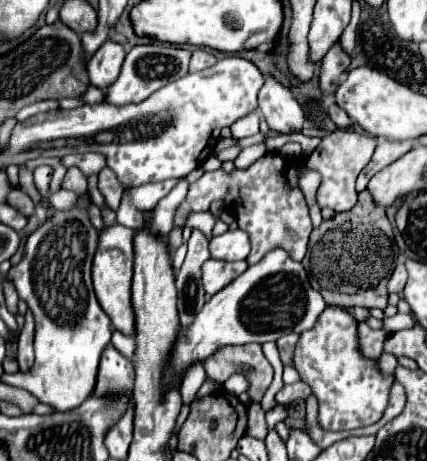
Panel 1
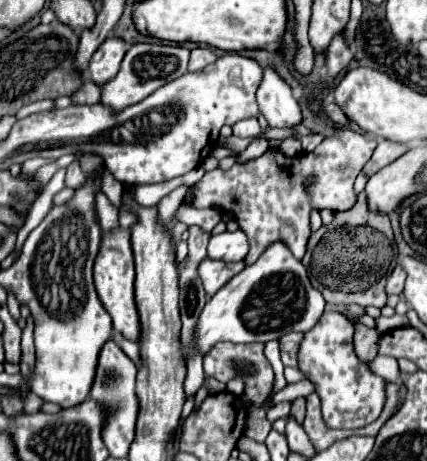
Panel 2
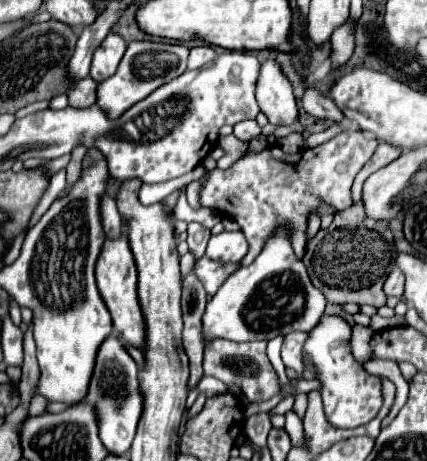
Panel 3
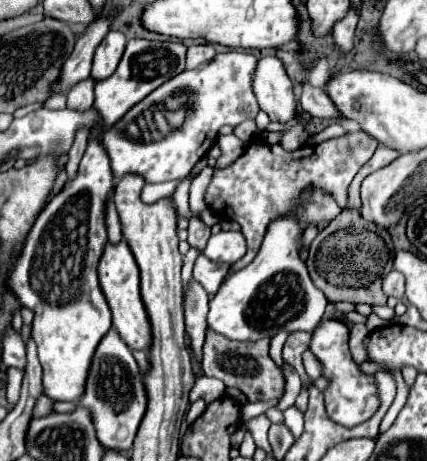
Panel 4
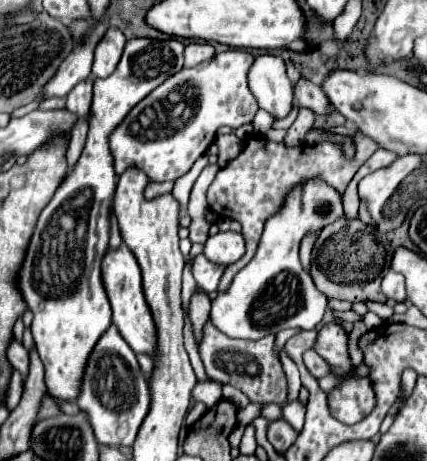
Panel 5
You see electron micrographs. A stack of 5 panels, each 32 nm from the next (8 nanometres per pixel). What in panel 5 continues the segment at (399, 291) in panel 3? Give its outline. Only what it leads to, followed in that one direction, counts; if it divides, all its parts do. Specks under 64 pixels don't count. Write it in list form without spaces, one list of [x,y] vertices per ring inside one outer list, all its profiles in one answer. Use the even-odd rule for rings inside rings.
[[[388,270],[384,280],[382,280],[382,292],[386,298],[392,298],[396,302],[406,300],[406,286],[404,286],[404,276]]]

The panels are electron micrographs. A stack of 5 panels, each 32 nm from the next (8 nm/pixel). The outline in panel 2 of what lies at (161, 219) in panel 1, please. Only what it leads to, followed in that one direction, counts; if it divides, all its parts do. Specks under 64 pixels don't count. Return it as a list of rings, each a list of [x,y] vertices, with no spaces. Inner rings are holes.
[[[180,186],[180,188],[176,188],[172,194],[168,194],[160,204],[158,204],[158,212],[160,212],[160,222],[164,222],[164,224],[172,224],[172,220],[174,220],[174,212],[176,212],[176,208],[178,208],[178,204],[182,202],[182,198],[186,196],[186,186]]]

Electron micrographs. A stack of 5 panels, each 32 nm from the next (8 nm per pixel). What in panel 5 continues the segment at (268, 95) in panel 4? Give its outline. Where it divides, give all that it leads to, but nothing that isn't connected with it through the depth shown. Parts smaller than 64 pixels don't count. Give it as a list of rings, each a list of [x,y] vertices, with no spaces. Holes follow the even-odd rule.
[[[256,56],[248,70],[248,86],[258,100],[258,106],[274,118],[284,118],[290,112],[294,102],[292,82],[286,76],[284,60],[280,56]]]

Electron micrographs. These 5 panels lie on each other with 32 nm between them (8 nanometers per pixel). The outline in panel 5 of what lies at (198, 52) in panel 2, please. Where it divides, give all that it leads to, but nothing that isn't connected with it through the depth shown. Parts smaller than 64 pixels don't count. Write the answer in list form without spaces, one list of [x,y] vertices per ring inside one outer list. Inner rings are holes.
[[[192,42],[192,44],[186,44],[184,48],[184,64],[188,68],[204,62],[204,60],[210,60],[214,56],[214,46],[212,44],[198,44],[198,42]]]

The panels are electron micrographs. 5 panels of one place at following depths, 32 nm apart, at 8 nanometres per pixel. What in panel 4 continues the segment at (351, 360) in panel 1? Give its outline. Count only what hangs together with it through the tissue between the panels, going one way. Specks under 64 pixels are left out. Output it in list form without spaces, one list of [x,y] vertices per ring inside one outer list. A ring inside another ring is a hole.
[[[322,320],[320,326],[314,330],[314,338],[310,342],[310,350],[316,354],[316,358],[324,366],[324,376],[330,378],[330,386],[324,392],[326,398],[326,410],[328,416],[342,424],[342,426],[356,426],[364,420],[368,420],[378,410],[378,392],[372,376],[366,376],[358,370],[358,366],[352,362],[350,350],[348,350],[348,328],[340,320]]]

